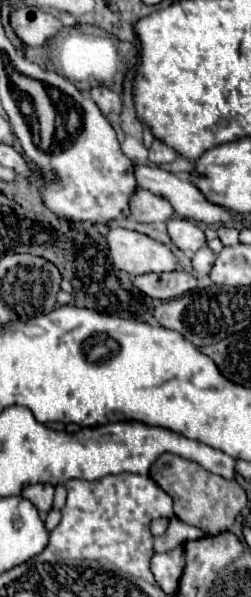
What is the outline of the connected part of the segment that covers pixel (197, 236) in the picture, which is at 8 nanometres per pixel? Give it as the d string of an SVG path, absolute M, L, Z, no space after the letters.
M171 218L167 222L167 232L173 244L189 254L197 252L207 244L205 232L193 220L187 220L187 218Z

